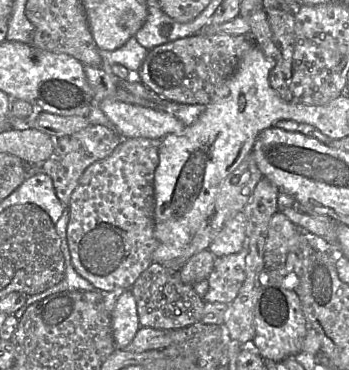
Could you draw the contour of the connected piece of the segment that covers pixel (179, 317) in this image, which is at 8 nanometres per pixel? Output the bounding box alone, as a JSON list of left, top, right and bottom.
[131,263,204,330]

